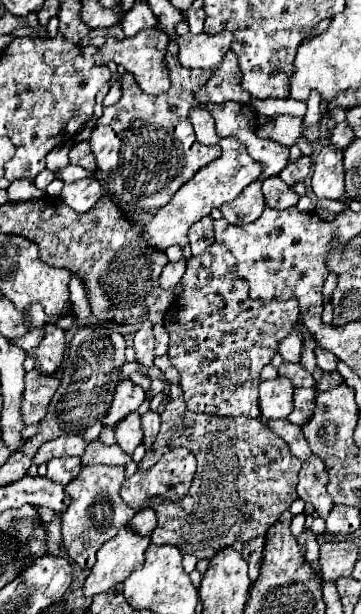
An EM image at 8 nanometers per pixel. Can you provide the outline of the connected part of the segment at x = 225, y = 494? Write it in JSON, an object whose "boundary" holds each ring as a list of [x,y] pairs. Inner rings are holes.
{"boundary":[[[168,405],[160,417],[160,433],[138,467],[152,467],[170,447],[182,445],[196,457],[198,469],[188,495],[180,505],[174,505],[174,511],[170,511],[166,501],[150,501],[150,507],[154,507],[158,515],[158,525],[150,535],[152,543],[176,545],[180,551],[192,553],[198,559],[208,559],[212,553],[216,553],[216,549],[222,549],[222,545],[232,545],[246,557],[250,579],[256,581],[266,531],[286,509],[290,509],[292,501],[298,499],[296,477],[302,461],[292,457],[290,447],[266,425],[262,425],[260,419],[246,423],[248,419],[244,417],[196,417],[186,413],[182,421],[176,421],[178,427],[174,429],[174,415],[168,415]]]}

